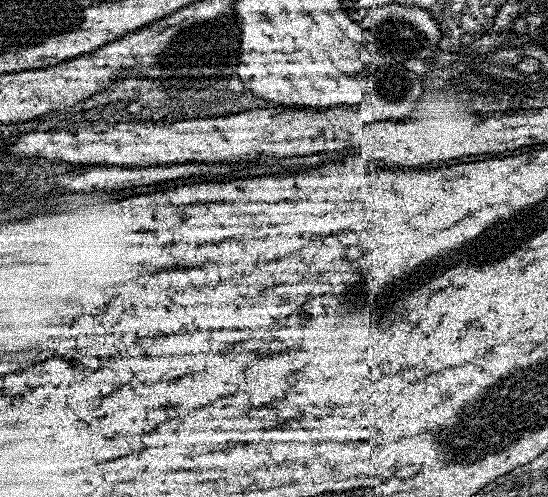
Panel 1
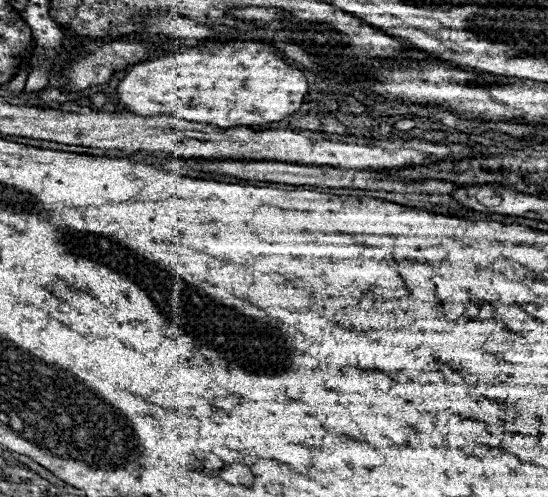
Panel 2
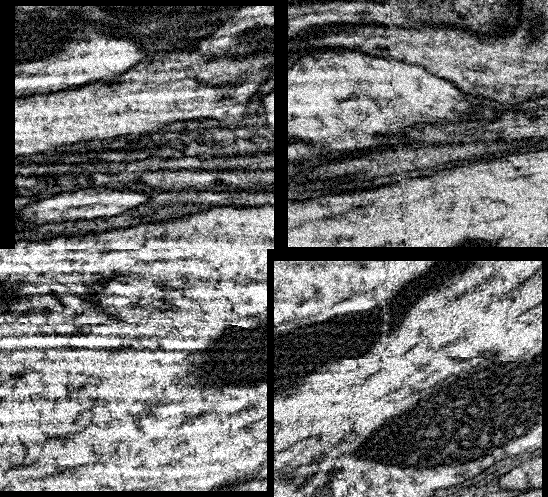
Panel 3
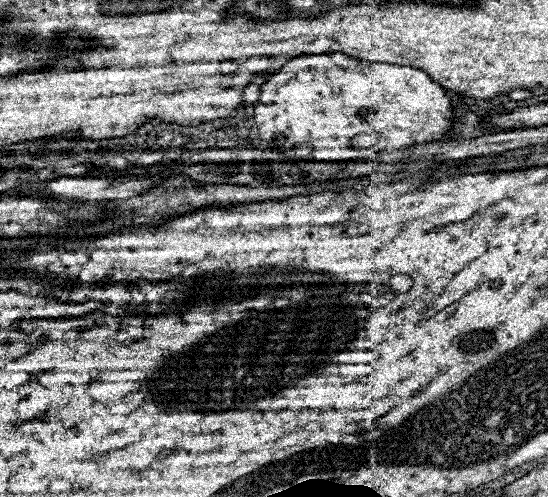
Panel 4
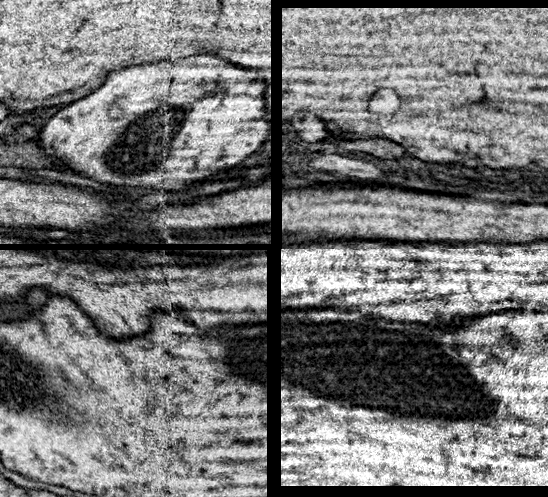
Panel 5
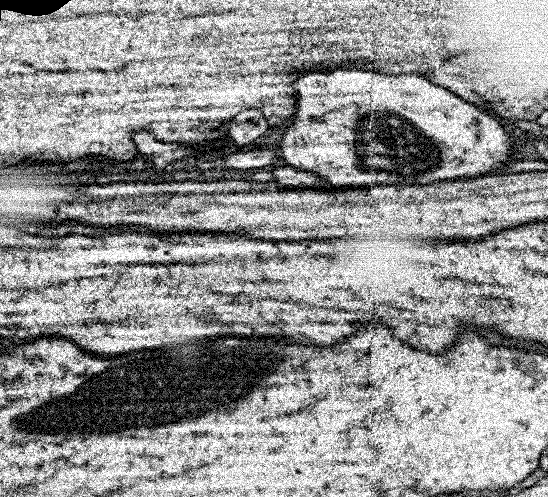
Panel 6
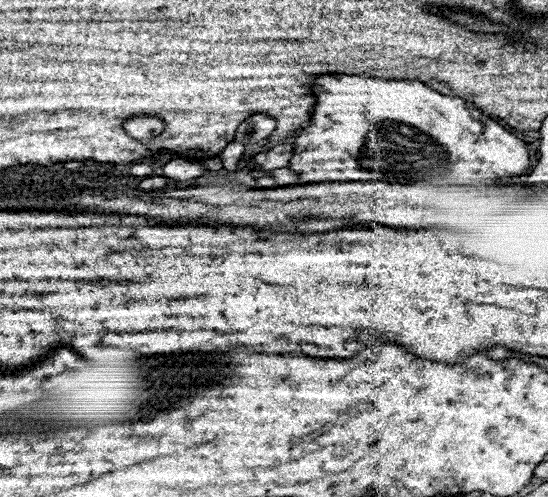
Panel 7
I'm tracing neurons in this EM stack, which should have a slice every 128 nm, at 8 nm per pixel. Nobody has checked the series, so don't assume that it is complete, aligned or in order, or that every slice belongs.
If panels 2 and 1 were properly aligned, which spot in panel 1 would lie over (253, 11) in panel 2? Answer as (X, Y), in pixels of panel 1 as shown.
(293, 1)

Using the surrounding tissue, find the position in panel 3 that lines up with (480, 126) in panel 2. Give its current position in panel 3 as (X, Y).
(92, 140)

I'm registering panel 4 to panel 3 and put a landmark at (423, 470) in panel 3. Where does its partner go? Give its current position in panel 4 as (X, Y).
(447, 472)

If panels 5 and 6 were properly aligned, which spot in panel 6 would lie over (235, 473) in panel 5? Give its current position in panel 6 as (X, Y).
(303, 466)

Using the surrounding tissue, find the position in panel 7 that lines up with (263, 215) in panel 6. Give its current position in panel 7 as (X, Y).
(268, 215)

